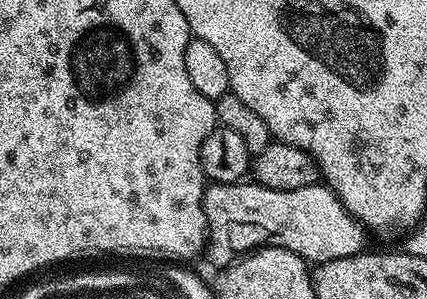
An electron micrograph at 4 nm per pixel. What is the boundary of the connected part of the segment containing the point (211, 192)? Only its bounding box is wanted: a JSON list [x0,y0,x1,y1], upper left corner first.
[204,180,365,268]

